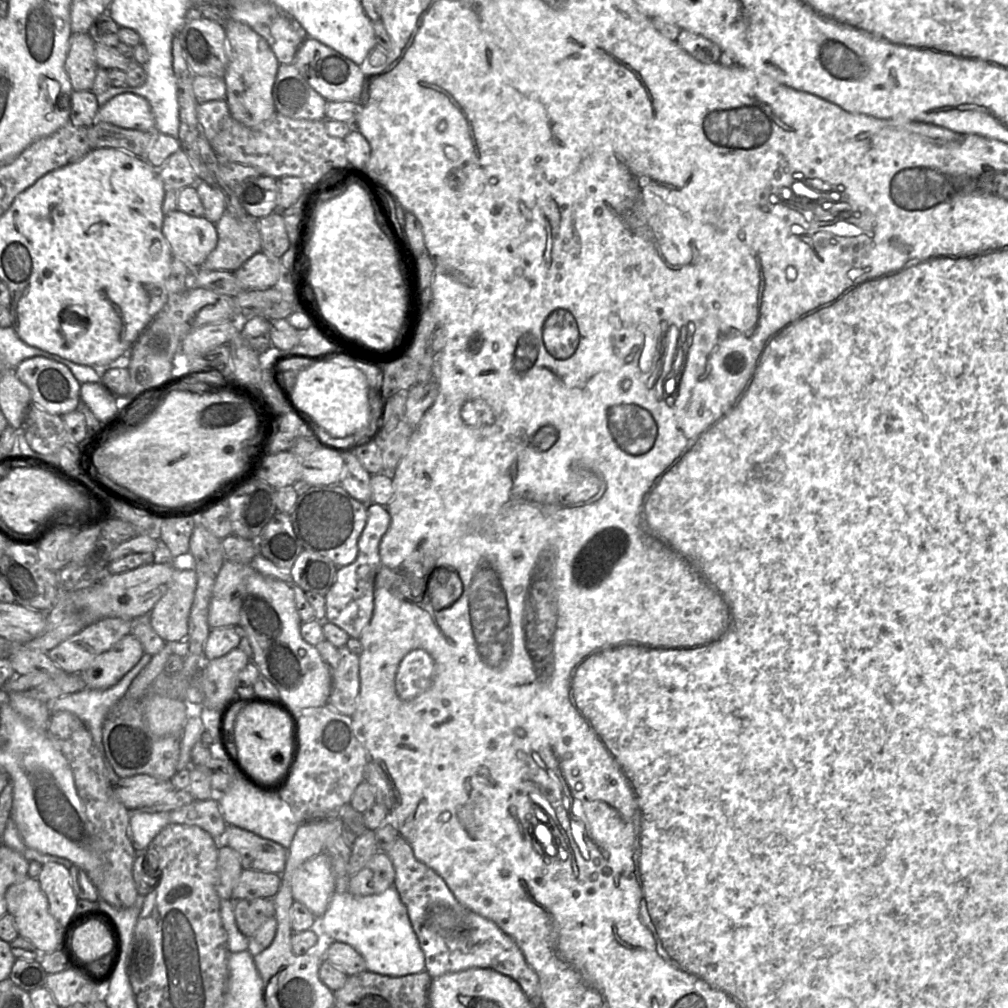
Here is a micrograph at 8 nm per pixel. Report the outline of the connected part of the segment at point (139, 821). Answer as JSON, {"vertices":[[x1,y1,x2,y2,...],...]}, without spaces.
{"vertices":[[129,810,131,839,136,851,147,850,152,840,169,824,170,812]]}

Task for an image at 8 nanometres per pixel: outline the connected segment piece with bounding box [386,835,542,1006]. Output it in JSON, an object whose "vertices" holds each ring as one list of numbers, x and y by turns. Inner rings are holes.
{"vertices":[[401,835,386,854,395,869,394,886,407,908,425,956,425,970,432,979,471,968,492,969,516,981,532,1005,542,1005,538,975,510,936,491,920,463,906,443,878,415,857,411,845]]}

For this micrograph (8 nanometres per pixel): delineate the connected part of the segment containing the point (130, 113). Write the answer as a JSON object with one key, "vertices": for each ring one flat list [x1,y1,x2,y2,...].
{"vertices":[[122,93,99,107,94,123,107,122,120,128,154,131,155,120,149,102,133,93]]}

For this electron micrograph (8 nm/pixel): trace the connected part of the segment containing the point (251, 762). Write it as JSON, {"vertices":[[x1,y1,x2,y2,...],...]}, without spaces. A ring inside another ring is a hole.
{"vertices":[[249,705,237,715,234,736,236,757,252,778,267,788,280,787,284,782,294,749,293,725,288,715,270,705]]}

